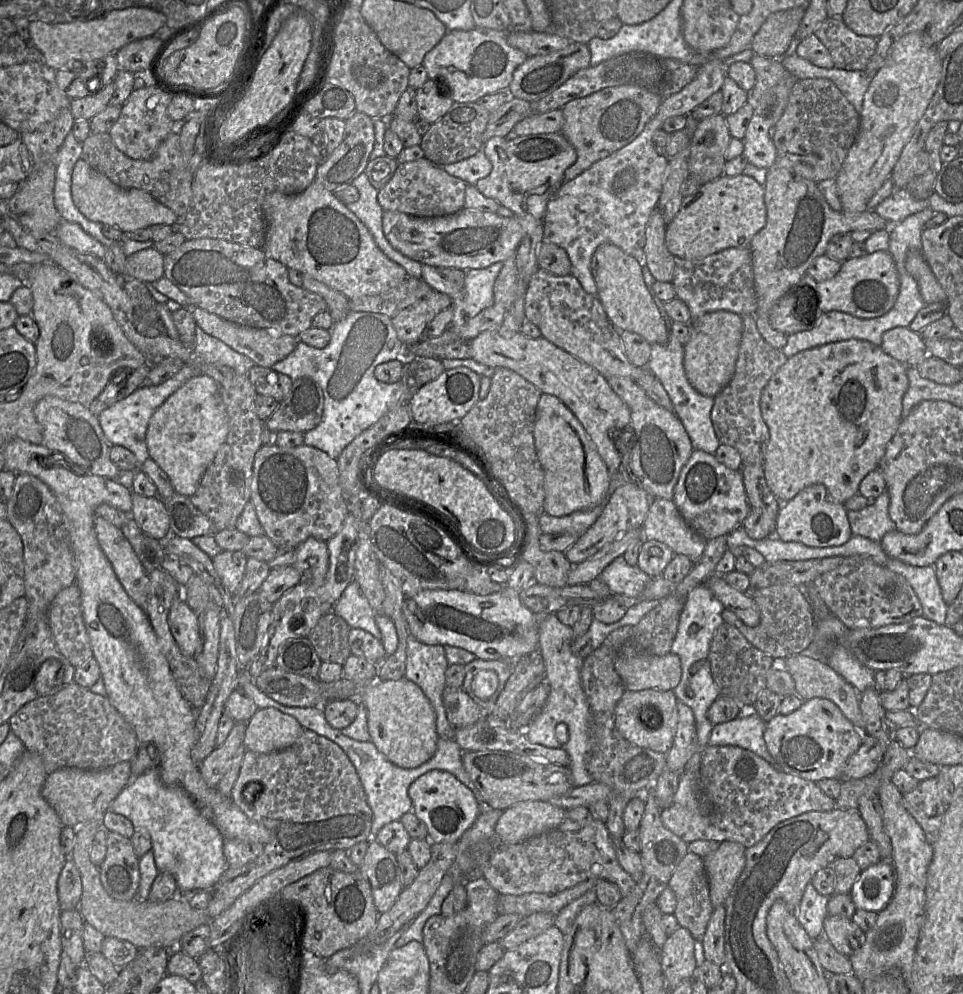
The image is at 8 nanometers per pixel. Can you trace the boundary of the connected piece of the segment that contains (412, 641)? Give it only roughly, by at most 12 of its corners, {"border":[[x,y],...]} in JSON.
{"border":[[410,635],[405,677],[429,699],[438,737],[455,738],[443,703],[444,646]]}

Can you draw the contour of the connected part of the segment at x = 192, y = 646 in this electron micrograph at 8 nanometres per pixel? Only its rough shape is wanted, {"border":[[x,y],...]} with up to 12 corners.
{"border":[[185,599],[172,605],[169,624],[182,652],[201,652],[198,613]]}

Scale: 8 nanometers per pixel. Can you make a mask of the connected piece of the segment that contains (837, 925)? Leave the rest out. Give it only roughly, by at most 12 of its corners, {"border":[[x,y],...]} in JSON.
{"border":[[827,915],[823,934],[850,957],[866,939],[852,919]]}

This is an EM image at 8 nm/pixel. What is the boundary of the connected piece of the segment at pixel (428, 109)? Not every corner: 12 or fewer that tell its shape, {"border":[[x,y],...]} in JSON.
{"border":[[428,79],[416,90],[418,114],[429,124],[454,101]]}

